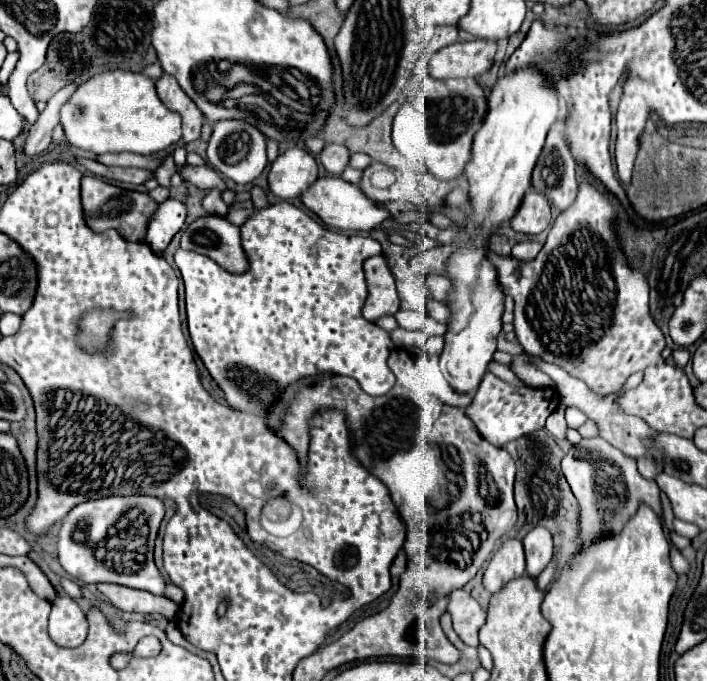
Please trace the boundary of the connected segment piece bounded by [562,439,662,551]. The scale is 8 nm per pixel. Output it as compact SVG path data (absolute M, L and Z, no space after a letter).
M584 439L580 447L570 449L562 459L562 473L578 501L578 539L574 543L574 551L578 547L584 547L584 543L600 539L600 535L618 535L624 525L634 517L640 503L646 503L660 519L662 519L662 501L660 501L660 487L654 481L646 481L638 469L634 459L626 459L626 455L620 455L610 443L604 443L604 439Z

